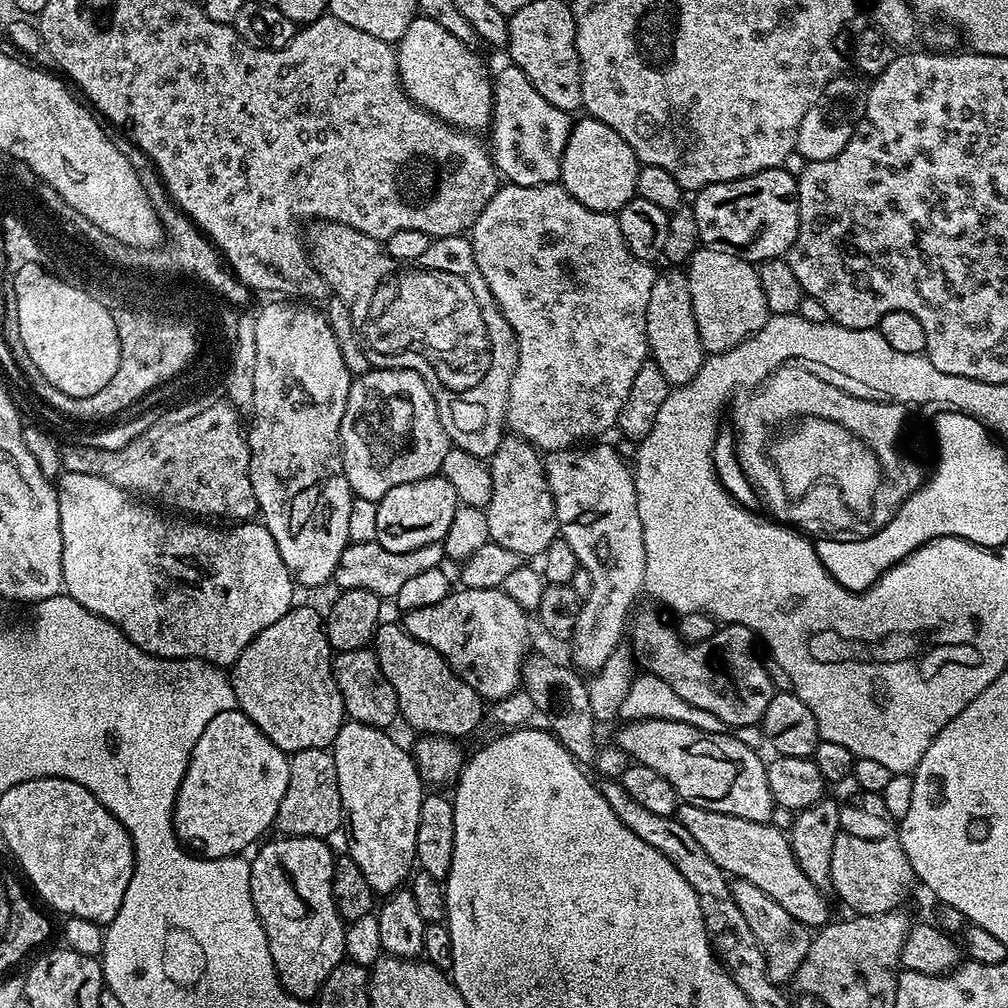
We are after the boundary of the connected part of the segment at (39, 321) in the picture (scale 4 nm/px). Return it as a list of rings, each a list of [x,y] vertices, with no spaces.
[[[35,262],[15,269],[16,281],[10,284],[18,302],[18,330],[22,334],[22,346],[26,346],[30,362],[34,362],[38,370],[42,370],[46,382],[50,382],[50,386],[58,386],[62,394],[70,394],[74,398],[98,394],[98,390],[102,390],[102,386],[106,386],[110,378],[114,378],[114,370],[118,370],[120,340],[119,330],[114,326],[114,318],[106,306],[96,301],[89,293],[51,271],[48,273],[42,265],[44,264]]]

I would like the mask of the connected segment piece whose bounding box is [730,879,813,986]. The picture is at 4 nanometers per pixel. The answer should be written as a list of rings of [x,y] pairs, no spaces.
[[[733,879],[730,885],[734,902],[737,903],[743,917],[748,920],[750,929],[754,932],[754,938],[764,951],[770,978],[779,986],[787,985],[796,975],[798,966],[802,966],[812,945],[813,933],[805,924],[798,922],[790,914],[786,914],[786,910],[782,910],[782,906],[778,906],[778,902],[774,902],[774,898],[770,898],[765,892],[758,890],[758,886],[754,886],[754,882]]]

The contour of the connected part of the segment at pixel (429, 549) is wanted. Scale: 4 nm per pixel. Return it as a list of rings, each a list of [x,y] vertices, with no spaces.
[[[369,542],[369,544],[349,543],[346,550],[342,550],[342,558],[338,558],[338,566],[336,567],[336,575],[334,584],[337,584],[337,589],[345,588],[365,588],[381,598],[395,598],[398,590],[402,590],[402,585],[409,578],[422,574],[426,570],[434,570],[441,567],[445,563],[444,545],[427,544],[426,546],[418,546],[418,550],[406,550],[405,552],[395,552],[394,550],[386,550],[381,544]]]

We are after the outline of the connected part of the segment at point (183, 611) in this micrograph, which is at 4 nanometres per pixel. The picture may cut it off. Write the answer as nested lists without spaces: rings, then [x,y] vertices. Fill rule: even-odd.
[[[65,471],[59,477],[55,485],[56,497],[58,498],[58,514],[60,515],[60,525],[62,526],[62,574],[64,575],[63,591],[74,598],[86,610],[106,618],[114,626],[118,626],[124,631],[124,635],[130,638],[144,652],[149,652],[152,656],[165,656],[171,660],[183,660],[191,658],[193,660],[206,660],[218,668],[227,669],[235,664],[237,658],[250,646],[250,642],[266,626],[274,626],[278,618],[282,618],[294,607],[292,600],[292,588],[294,581],[288,572],[286,562],[282,562],[282,554],[270,534],[270,530],[265,528],[260,522],[240,522],[229,532],[223,532],[220,528],[211,528],[208,522],[193,522],[188,518],[176,518],[171,520],[163,511],[133,498],[123,488],[119,488],[115,482],[106,476],[95,476],[94,474],[72,473]]]

